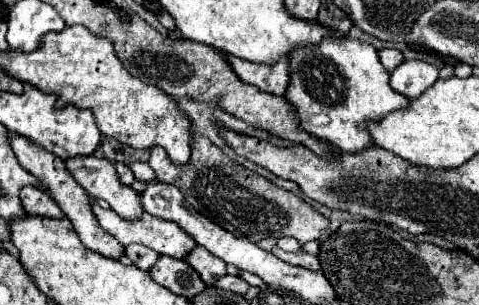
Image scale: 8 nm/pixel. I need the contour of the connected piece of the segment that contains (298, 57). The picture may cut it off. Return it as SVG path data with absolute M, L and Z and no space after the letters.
M349 37L325 39L323 43L297 49L289 55L291 83L285 99L295 105L301 127L319 139L335 143L345 153L361 153L377 147L367 125L377 123L397 109L407 109L409 99L399 95L389 85L389 73L381 67L373 45Z

